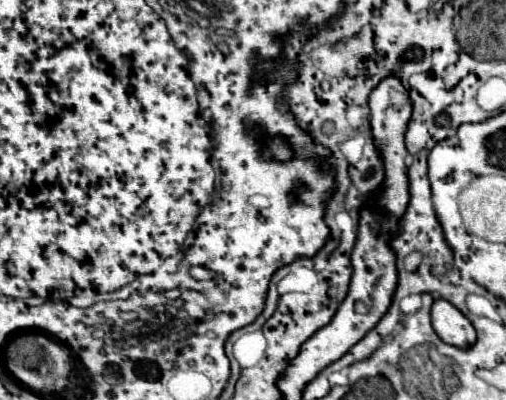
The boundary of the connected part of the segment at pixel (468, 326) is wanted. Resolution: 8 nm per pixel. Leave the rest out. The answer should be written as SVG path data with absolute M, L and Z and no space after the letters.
M436 299L432 305L432 327L444 343L468 347L476 341L472 323L446 299Z

